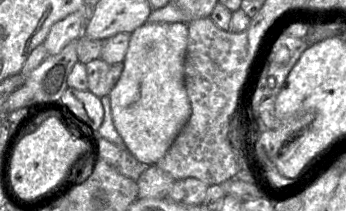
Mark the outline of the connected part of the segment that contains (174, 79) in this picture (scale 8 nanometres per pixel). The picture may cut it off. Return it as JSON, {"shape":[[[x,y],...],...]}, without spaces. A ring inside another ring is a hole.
{"shape":[[[146,22],[138,27],[131,33],[121,77],[109,94],[116,130],[125,148],[145,166],[156,165],[190,118],[184,81],[187,42],[186,23]]]}

